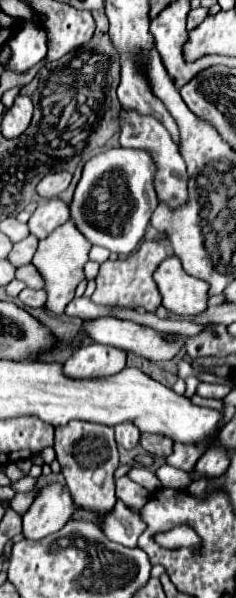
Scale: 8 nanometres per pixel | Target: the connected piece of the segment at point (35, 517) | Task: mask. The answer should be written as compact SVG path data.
M46 485L34 499L30 509L22 517L22 535L32 541L40 541L62 529L74 513L74 501L70 491L62 485Z

